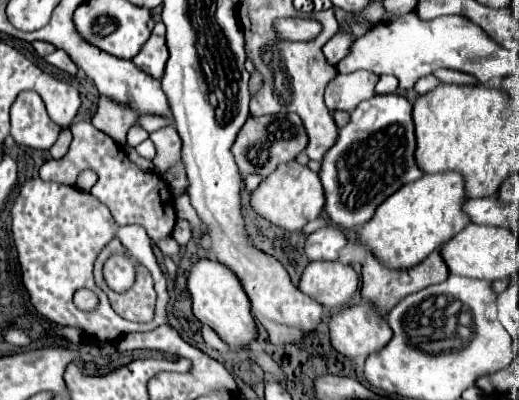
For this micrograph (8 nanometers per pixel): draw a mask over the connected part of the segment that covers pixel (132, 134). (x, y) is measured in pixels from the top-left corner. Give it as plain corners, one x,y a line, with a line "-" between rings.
132,127
128,131
128,147
136,147
136,145
140,145
146,139
148,139
148,133
144,129
140,129
140,127

